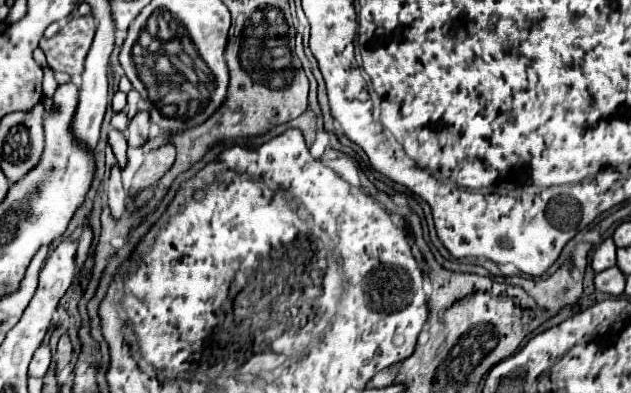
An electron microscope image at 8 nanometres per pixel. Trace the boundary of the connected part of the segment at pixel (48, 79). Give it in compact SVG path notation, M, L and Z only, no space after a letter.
M44 69L44 97L52 97L54 95L54 91L56 91L56 87L58 87L58 83L56 83L56 79L54 79L54 71L52 69Z

